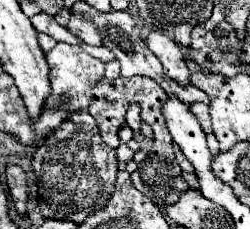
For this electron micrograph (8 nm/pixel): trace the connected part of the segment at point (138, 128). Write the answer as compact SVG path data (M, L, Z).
M134 105L128 113L126 113L126 123L134 133L142 133L142 119L140 119L140 111L138 105Z

